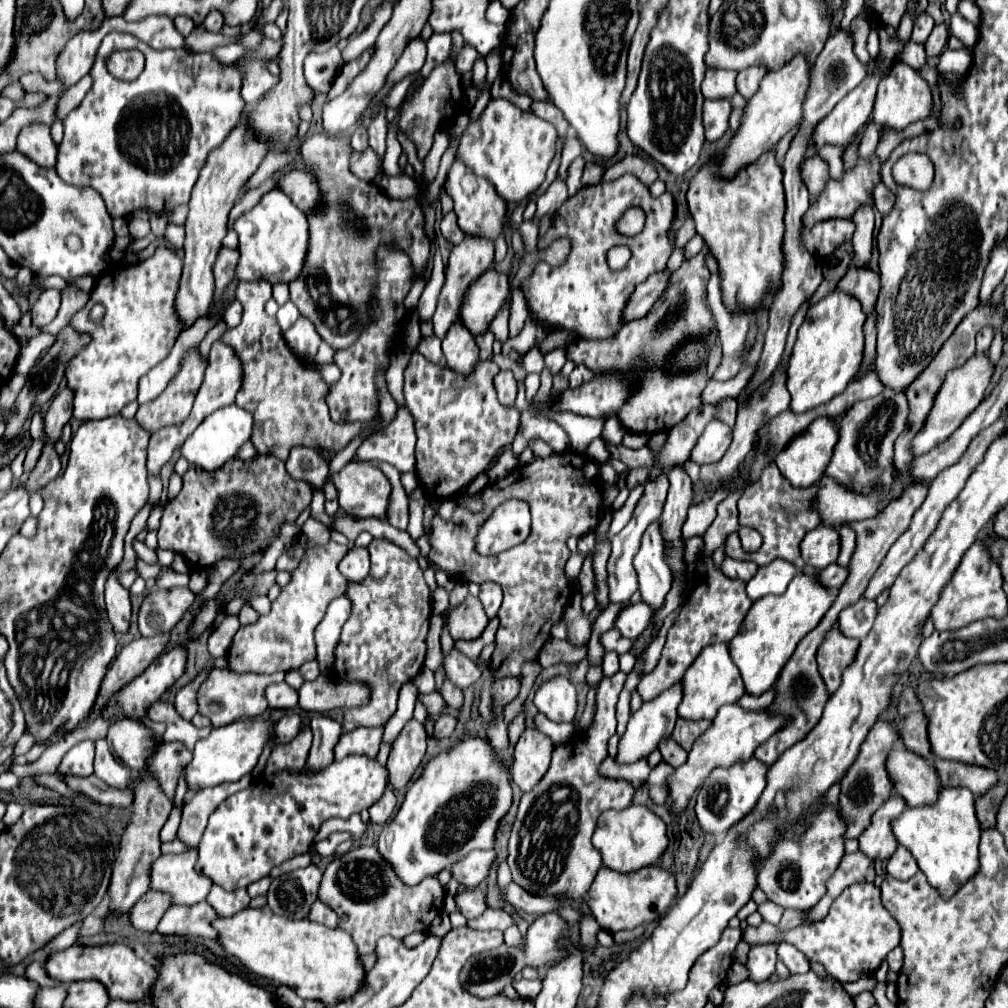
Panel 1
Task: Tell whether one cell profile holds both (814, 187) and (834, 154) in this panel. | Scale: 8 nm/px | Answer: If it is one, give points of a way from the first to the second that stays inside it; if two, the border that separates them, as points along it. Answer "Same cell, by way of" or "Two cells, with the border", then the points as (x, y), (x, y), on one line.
Two cells, with the border (818, 154), (821, 156), (821, 158), (823, 158), (823, 160), (825, 160), (825, 162), (827, 162), (827, 165), (829, 166), (830, 179)

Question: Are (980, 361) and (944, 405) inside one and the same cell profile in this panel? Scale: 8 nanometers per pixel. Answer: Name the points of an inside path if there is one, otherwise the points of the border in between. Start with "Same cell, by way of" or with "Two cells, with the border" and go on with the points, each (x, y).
Same cell, by way of (946, 405)

